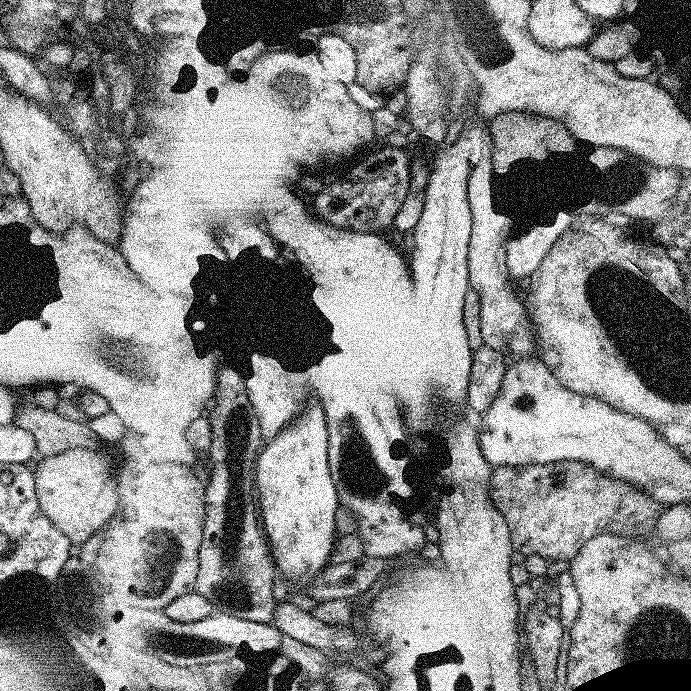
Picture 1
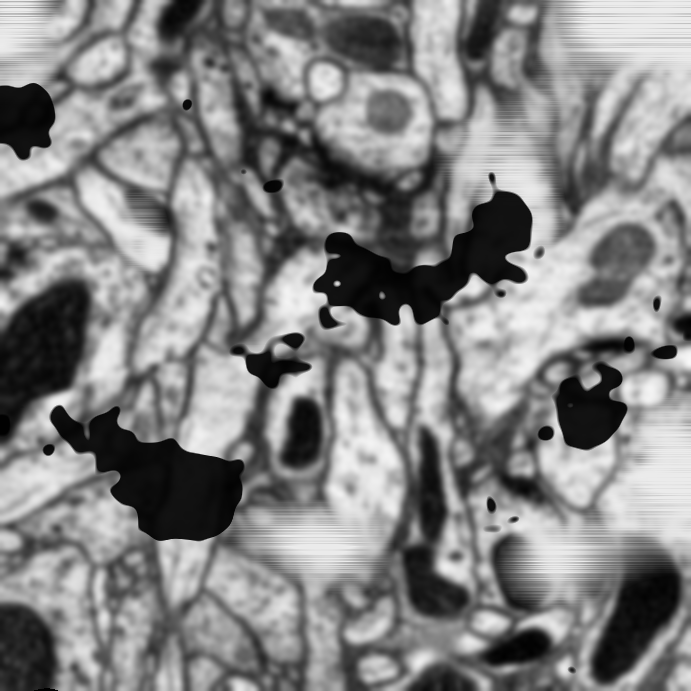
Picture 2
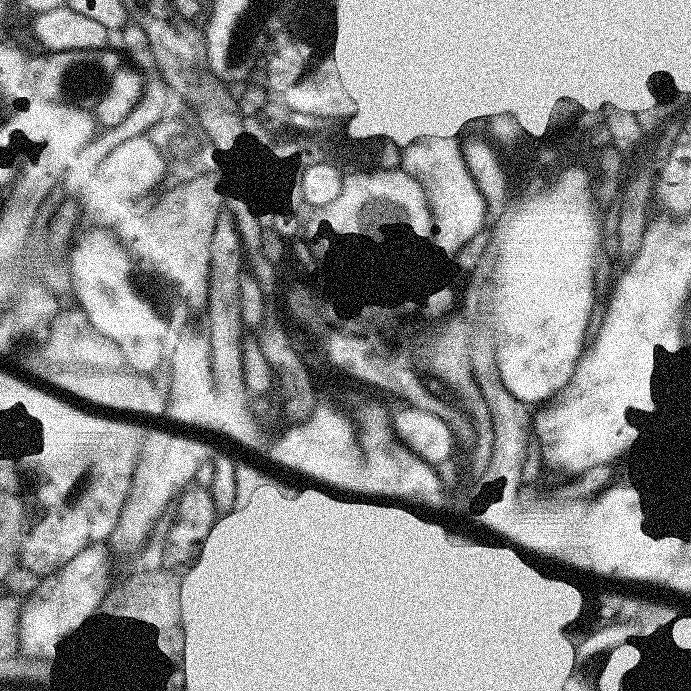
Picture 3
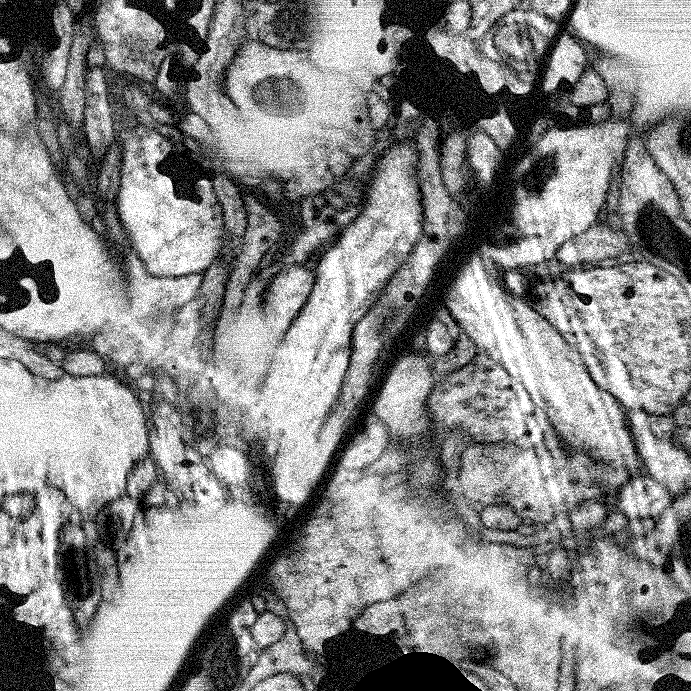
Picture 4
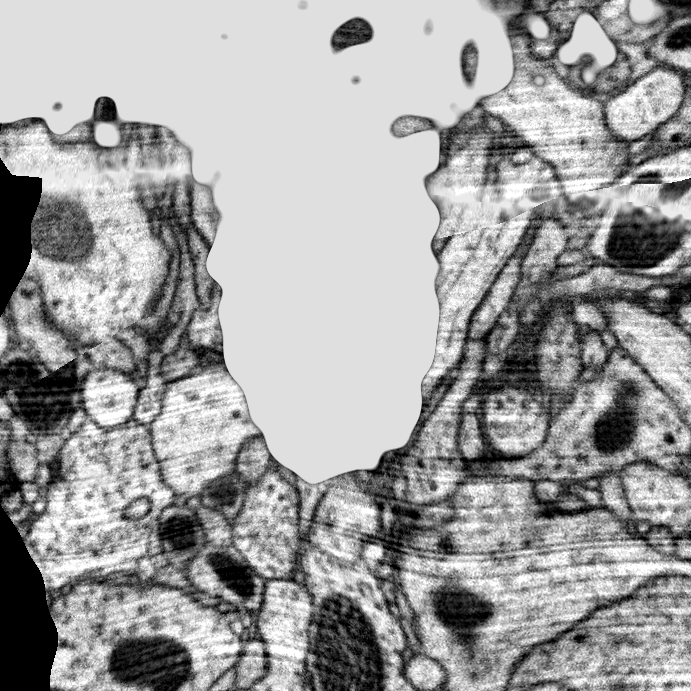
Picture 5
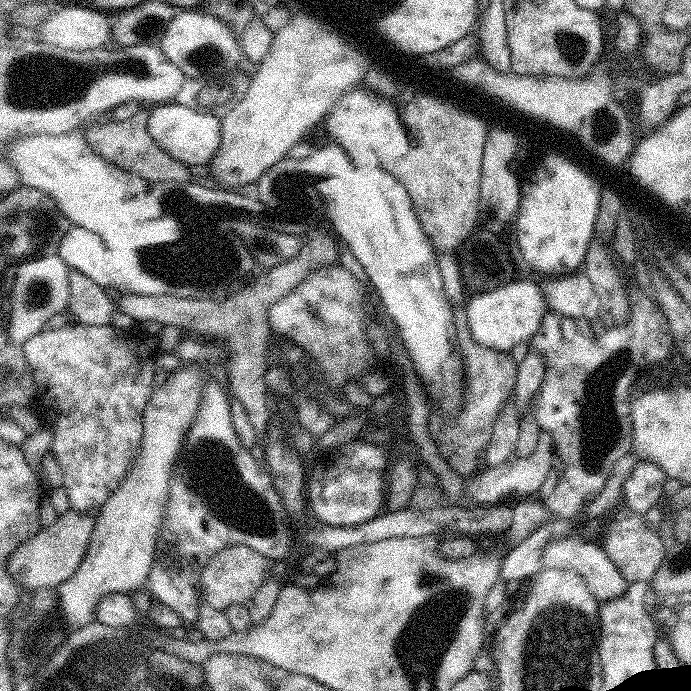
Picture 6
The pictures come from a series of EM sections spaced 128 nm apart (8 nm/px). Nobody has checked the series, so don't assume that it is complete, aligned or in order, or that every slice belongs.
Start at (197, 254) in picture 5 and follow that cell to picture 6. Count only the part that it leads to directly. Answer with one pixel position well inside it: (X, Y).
(600, 267)

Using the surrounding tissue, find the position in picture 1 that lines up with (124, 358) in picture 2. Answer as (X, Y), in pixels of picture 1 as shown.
(569, 348)

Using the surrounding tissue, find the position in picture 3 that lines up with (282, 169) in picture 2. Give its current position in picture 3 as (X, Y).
(283, 281)

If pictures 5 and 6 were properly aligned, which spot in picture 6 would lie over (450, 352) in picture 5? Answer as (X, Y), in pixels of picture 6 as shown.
(425, 400)

